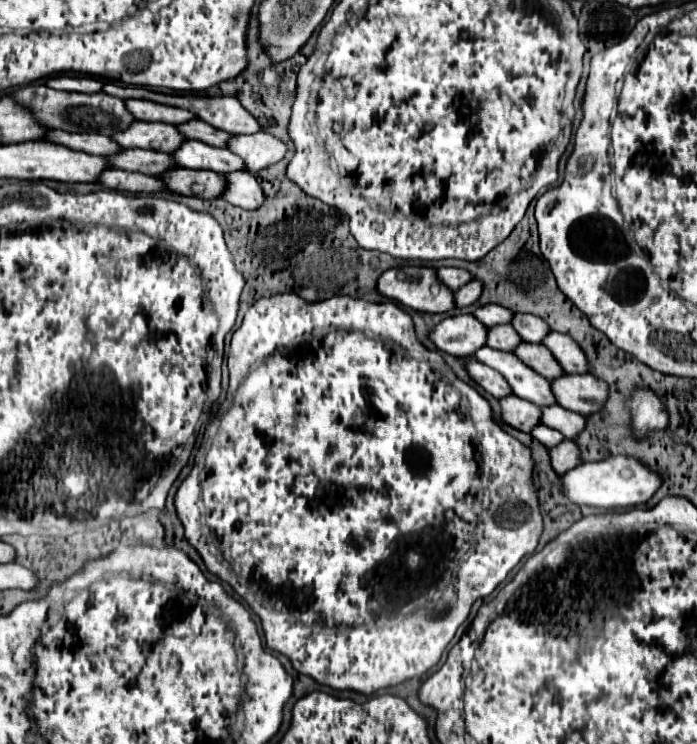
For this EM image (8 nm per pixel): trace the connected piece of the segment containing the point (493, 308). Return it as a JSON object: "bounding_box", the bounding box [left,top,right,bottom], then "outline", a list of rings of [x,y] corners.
{"bounding_box":[474,305,514,327],"outline":[[[484,305],[474,315],[486,327],[494,327],[494,325],[502,325],[502,323],[512,323],[514,311],[512,309],[506,309],[502,305]]]}

